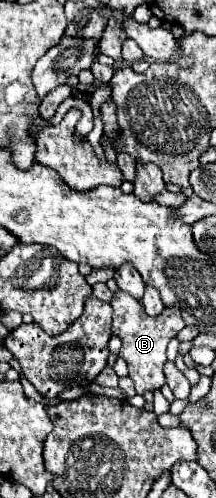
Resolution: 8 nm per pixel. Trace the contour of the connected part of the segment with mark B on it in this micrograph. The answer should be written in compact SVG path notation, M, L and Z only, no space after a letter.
M115 292L111 306L113 306L113 334L117 334L123 342L119 356L129 364L129 378L135 382L137 394L161 388L165 384L163 364L167 362L165 358L167 344L185 326L179 308L165 308L159 316L151 318L149 314L145 314L139 300L131 298L125 292Z

